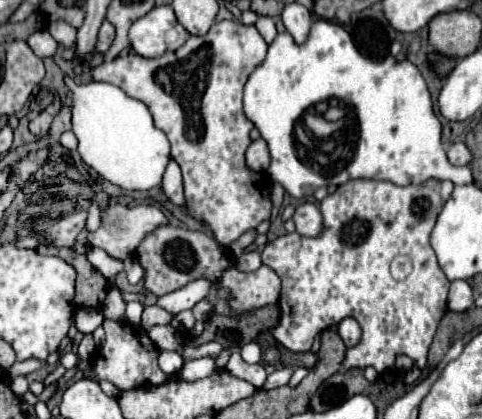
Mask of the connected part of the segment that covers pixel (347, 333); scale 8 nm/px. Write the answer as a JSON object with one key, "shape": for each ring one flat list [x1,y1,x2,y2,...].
{"shape":[[345,318,339,322,339,336,341,340,347,344,347,348,355,346,359,340,361,340,361,326,355,318]]}

